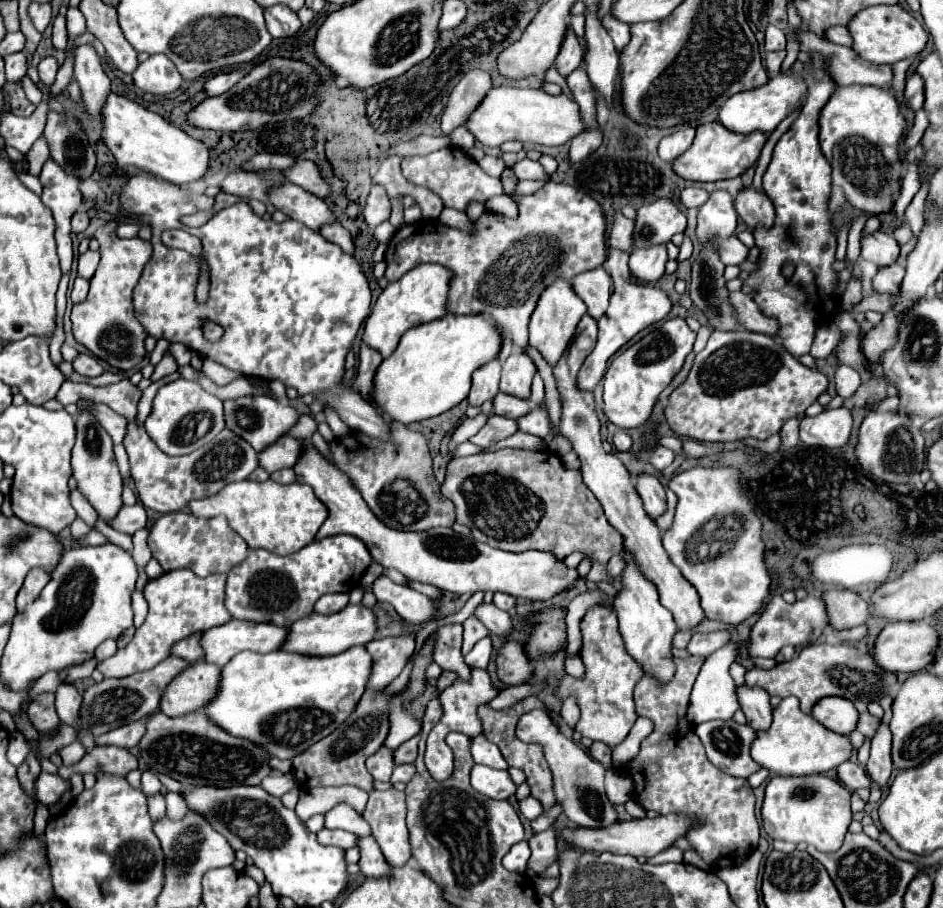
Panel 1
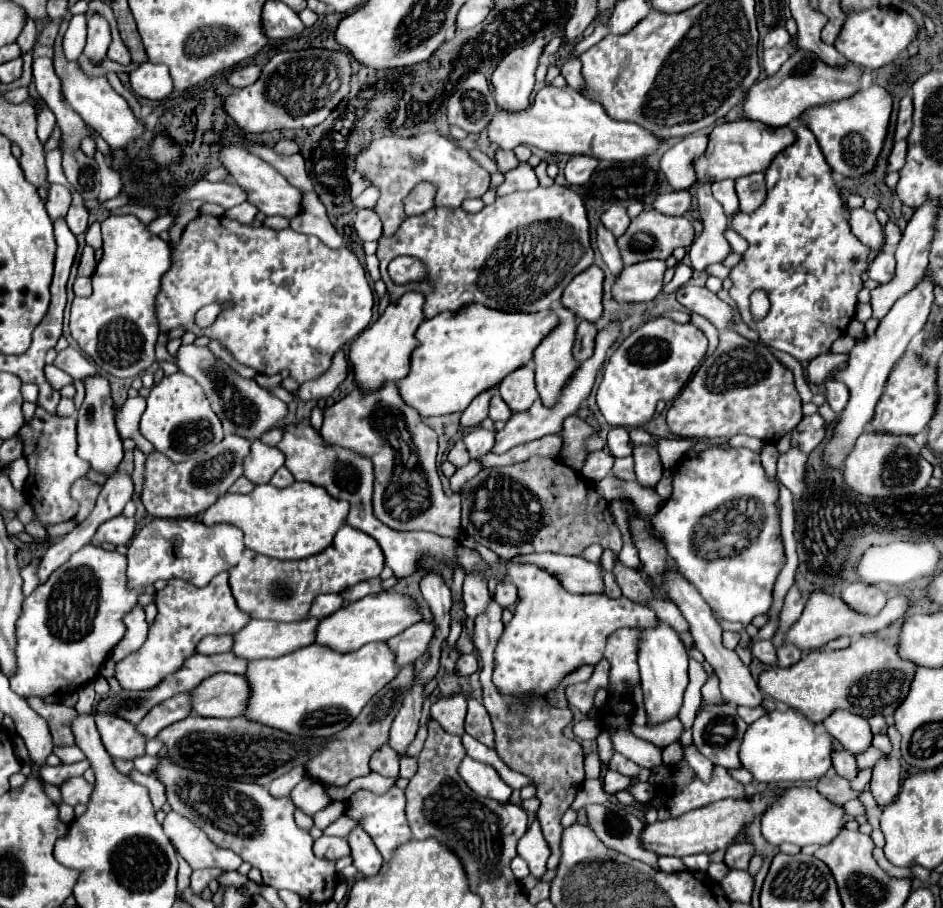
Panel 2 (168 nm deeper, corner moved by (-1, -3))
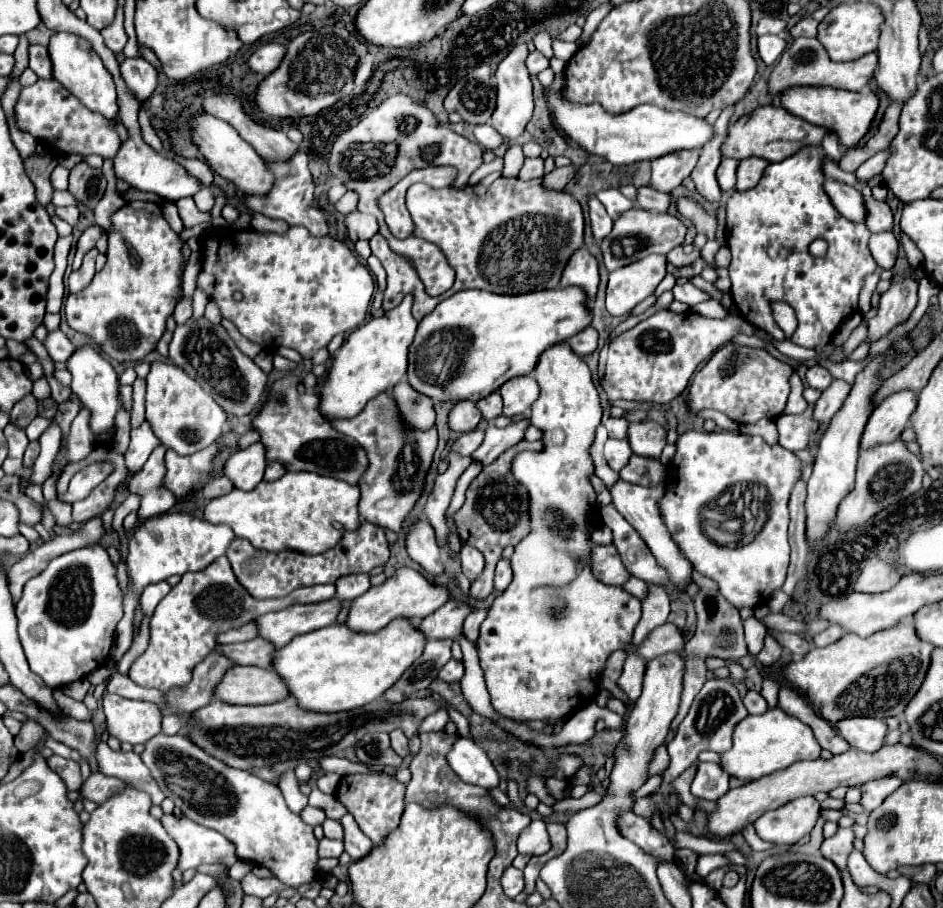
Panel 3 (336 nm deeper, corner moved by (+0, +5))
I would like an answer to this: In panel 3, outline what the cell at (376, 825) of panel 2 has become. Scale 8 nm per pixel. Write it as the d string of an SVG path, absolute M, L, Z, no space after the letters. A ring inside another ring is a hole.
M349 774L341 778L341 784L337 788L337 798L349 808L359 828L367 838L371 838L373 844L381 844L383 838L391 830L395 830L395 826L399 826L405 806L403 794L405 786L399 784L395 776L385 776L385 774Z

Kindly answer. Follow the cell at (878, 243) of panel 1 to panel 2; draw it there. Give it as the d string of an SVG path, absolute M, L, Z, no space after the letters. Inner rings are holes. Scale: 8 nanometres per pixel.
M858 208L858 210L850 210L848 214L850 214L848 222L850 222L852 234L862 244L866 244L872 252L882 252L882 248L884 248L884 230L878 224L874 212Z

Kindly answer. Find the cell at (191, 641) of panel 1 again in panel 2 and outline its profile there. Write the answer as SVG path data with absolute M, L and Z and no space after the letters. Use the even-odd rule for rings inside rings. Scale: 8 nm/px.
M208 636L198 642L196 652L220 654L220 652L230 652L230 648L232 648L232 636Z

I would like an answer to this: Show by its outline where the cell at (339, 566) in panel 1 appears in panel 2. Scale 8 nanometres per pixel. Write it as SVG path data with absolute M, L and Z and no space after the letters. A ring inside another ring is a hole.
M342 526L334 534L332 544L324 552L314 554L312 558L280 562L276 558L268 558L252 550L244 550L240 562L230 570L230 588L238 608L244 610L250 618L296 622L308 618L310 606L318 594L326 592L338 594L358 582L380 576L382 568L384 556L376 540L356 528ZM276 616L292 616L292 618L276 618Z

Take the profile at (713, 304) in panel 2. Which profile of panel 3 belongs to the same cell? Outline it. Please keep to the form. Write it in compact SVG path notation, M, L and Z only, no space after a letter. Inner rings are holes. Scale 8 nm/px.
M691 282L677 284L677 286L673 288L673 296L675 296L675 300L687 304L689 308L693 308L695 304L699 304L699 302L703 302L703 300L709 300L709 294L703 292L703 290L699 290L699 288L695 288Z

